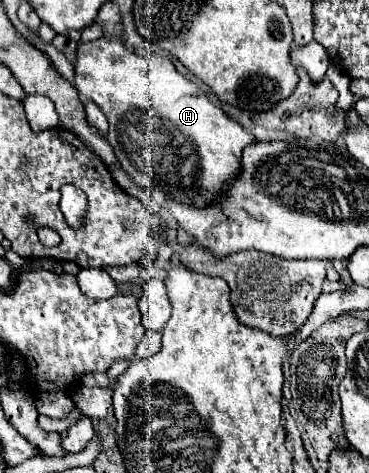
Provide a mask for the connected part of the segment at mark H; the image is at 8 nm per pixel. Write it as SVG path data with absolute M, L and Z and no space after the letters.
M121 39L81 41L75 57L75 87L97 103L109 119L107 141L111 143L123 171L141 189L159 189L165 197L183 205L207 205L217 199L221 187L229 183L239 171L239 157L245 145L255 143L255 137L237 121L213 105L207 95L191 81L187 81L171 63L167 55L141 57L127 51Z

